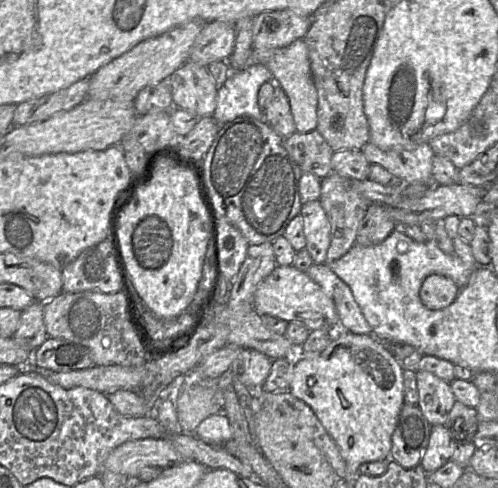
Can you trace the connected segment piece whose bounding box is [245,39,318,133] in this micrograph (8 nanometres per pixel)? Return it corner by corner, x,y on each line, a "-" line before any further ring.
297,39
291,44
280,48
252,48
245,67
262,64
267,67
273,76
273,81
286,93
291,112
294,118
296,131
307,133
317,127
318,94
314,84
308,48
304,39

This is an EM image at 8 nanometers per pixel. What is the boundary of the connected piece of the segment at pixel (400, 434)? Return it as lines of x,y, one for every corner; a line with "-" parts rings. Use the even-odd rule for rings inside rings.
404,403
392,434
390,460
403,468
420,465
429,443
431,425
417,405

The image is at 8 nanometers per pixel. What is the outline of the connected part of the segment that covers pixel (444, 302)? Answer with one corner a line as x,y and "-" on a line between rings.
431,274
422,282
419,296
430,310
440,310
449,306
457,297
460,288
448,277

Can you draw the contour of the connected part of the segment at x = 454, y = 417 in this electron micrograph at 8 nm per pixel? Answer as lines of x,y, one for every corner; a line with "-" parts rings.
455,401
446,422
451,436
456,442
473,442
480,418
475,408
468,407
460,401

